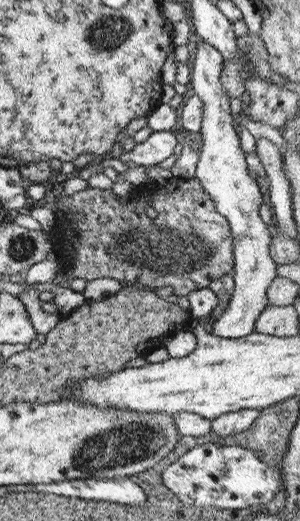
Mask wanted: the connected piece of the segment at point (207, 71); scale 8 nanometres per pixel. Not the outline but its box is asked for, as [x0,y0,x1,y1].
[190,41,278,339]

